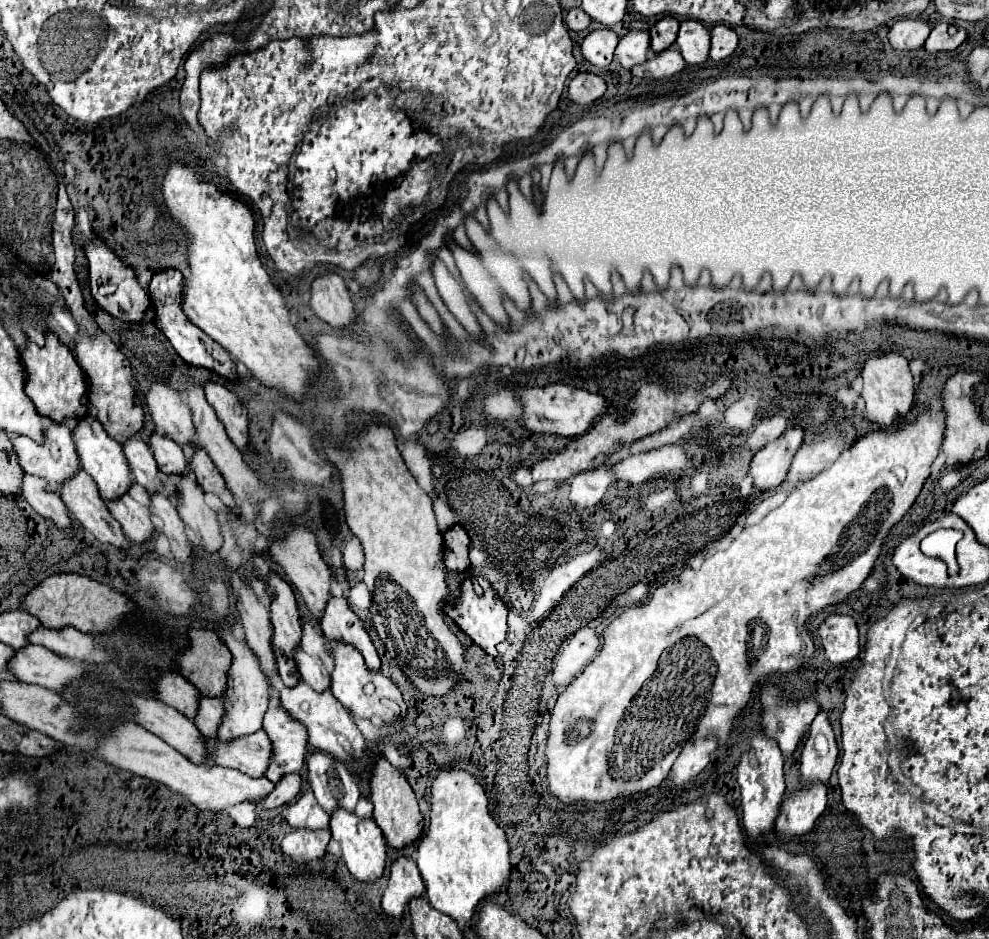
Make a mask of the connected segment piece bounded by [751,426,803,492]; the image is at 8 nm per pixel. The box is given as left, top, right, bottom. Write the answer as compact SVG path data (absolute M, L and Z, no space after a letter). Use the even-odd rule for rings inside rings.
M791 426L777 440L773 440L771 444L765 444L753 456L753 462L751 462L753 484L763 492L779 486L785 480L791 460L797 448L801 446L801 442L803 442L803 428Z

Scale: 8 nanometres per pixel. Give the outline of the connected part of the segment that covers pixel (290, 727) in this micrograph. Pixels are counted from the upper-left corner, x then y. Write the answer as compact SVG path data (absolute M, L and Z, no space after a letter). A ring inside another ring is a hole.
M271 706L263 716L263 730L271 740L271 760L265 778L277 782L283 774L299 772L305 760L305 728L291 722L281 706Z

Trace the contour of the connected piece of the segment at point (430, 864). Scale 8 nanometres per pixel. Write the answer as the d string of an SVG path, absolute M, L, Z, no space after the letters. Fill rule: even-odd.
M441 768L437 778L433 780L431 788L431 820L429 830L425 836L419 838L417 844L417 868L421 872L423 884L425 884L425 896L431 902L431 906L453 920L469 920L475 912L475 906L497 892L509 878L509 846L505 832L499 828L499 824L489 814L489 798L483 790L483 786L477 786L477 778L471 776L463 768Z

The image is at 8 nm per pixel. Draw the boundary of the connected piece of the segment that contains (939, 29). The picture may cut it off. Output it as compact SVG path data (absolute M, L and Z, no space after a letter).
M937 24L931 30L931 34L925 42L925 50L929 54L933 54L933 52L953 52L963 40L965 40L965 28Z

